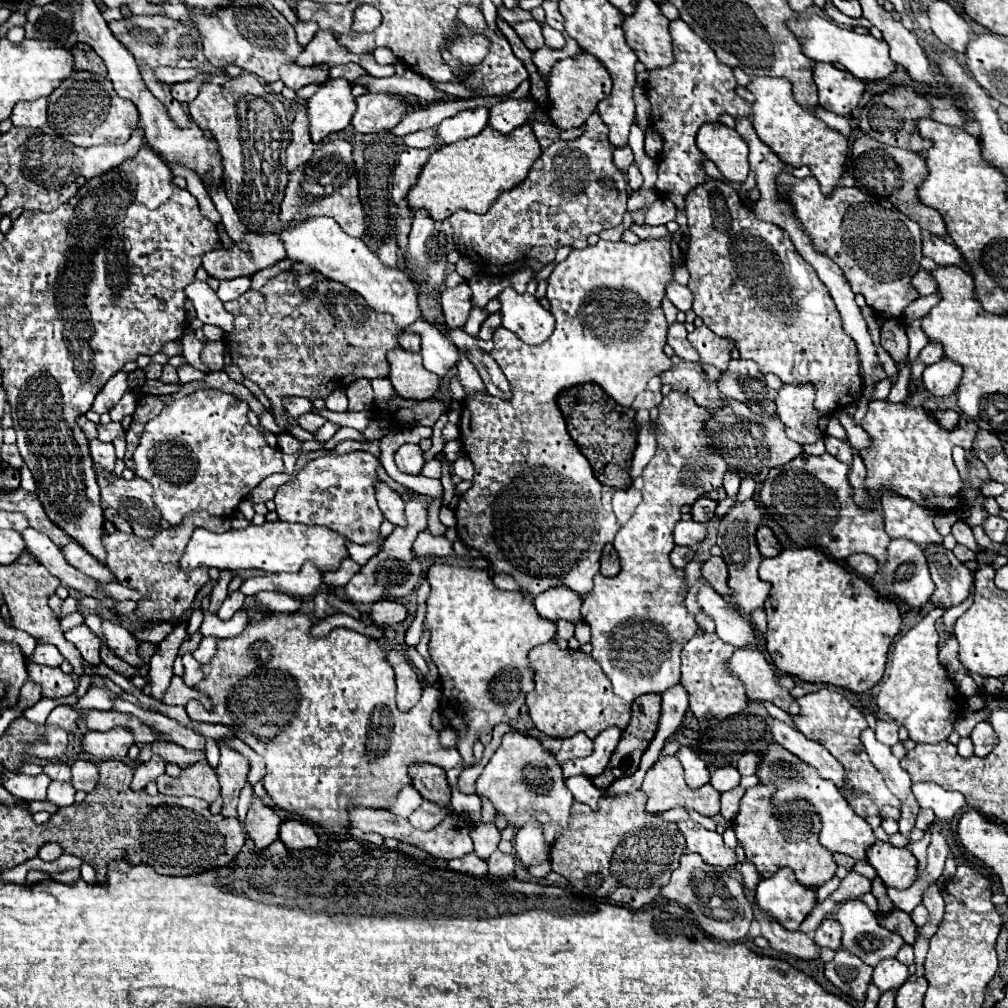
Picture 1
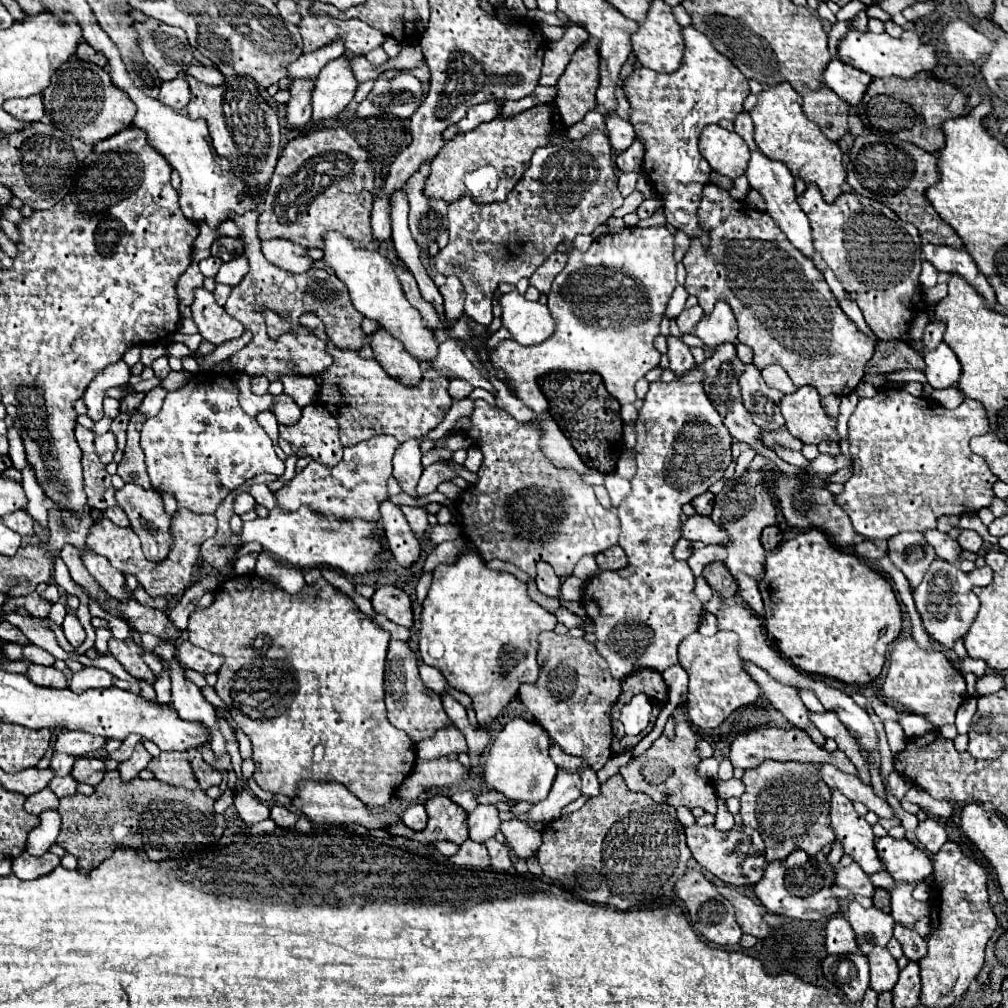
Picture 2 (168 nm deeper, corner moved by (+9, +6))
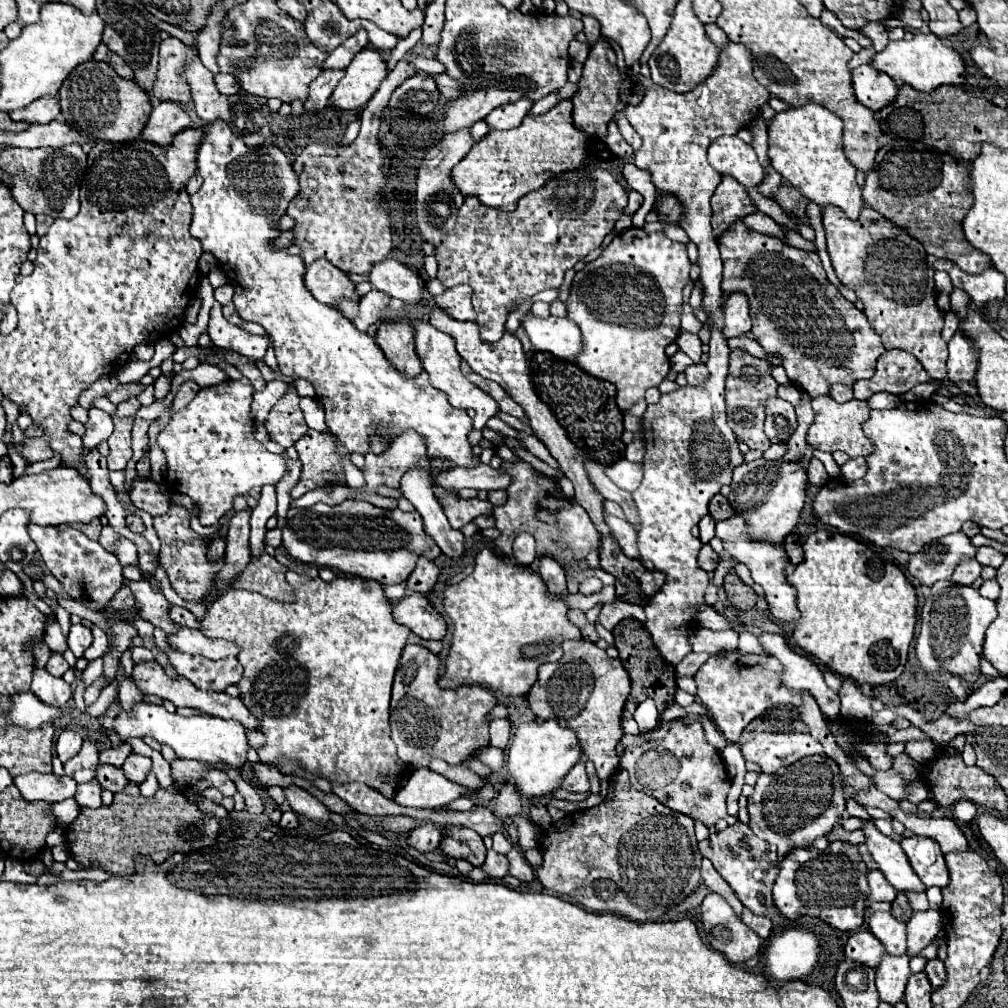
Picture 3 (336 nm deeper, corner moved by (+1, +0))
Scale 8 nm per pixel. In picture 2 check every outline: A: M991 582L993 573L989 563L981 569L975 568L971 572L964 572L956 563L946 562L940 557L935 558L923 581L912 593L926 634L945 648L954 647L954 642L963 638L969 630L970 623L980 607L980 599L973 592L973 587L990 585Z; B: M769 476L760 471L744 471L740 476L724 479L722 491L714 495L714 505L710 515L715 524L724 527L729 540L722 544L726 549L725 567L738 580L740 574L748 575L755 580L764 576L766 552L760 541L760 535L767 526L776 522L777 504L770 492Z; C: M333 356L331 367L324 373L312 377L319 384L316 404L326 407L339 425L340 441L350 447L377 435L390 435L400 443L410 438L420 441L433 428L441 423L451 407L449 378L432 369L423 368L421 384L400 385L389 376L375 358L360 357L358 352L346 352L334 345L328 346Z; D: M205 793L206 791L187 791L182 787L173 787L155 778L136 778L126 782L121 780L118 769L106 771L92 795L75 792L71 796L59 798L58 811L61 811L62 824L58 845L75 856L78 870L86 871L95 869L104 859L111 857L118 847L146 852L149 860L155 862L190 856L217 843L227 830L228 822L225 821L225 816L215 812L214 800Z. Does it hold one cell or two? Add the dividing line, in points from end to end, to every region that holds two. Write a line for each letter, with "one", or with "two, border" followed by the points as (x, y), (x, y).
A: one
B: one
C: one
D: one

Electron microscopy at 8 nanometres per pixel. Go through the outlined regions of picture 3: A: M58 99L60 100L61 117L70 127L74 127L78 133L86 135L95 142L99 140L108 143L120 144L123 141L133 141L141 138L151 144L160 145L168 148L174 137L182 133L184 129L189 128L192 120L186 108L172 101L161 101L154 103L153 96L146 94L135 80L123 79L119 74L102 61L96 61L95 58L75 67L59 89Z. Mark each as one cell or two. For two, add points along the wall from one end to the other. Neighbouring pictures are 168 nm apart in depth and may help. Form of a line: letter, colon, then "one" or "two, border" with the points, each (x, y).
A: two, border (154, 103), (152, 111), (139, 135), (140, 137)

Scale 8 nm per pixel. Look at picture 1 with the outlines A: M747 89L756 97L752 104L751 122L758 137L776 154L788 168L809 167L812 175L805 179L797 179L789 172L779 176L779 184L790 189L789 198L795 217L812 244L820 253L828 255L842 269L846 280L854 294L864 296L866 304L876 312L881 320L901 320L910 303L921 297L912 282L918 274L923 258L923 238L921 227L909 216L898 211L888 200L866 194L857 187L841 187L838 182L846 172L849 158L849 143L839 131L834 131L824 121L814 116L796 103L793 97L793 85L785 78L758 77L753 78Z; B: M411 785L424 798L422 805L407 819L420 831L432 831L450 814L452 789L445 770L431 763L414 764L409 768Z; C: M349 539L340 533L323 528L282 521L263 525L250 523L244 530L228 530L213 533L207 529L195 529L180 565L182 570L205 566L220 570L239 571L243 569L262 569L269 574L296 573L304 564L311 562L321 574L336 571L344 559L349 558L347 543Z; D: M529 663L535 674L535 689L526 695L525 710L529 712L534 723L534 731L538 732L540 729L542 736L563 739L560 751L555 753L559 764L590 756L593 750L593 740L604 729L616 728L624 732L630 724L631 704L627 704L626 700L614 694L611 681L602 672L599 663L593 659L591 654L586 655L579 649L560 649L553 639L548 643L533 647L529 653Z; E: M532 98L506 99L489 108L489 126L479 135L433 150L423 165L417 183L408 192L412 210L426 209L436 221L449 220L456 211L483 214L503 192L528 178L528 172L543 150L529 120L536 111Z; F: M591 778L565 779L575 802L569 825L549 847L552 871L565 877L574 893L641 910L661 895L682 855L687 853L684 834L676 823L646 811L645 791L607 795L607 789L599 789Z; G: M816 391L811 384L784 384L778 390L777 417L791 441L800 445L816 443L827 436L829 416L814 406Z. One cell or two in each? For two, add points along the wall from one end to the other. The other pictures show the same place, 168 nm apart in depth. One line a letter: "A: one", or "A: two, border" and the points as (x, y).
A: two, border (811, 176), (816, 179), (821, 192), (826, 196), (839, 186)
B: two, border (424, 799), (429, 798), (435, 804), (449, 809)
C: one
D: two, border (563, 739), (572, 736), (576, 732), (584, 732), (592, 740)
E: two, border (527, 122), (505, 134), (489, 126)
F: two, border (607, 795), (604, 795), (598, 801), (595, 809), (579, 801), (575, 802)
G: one

